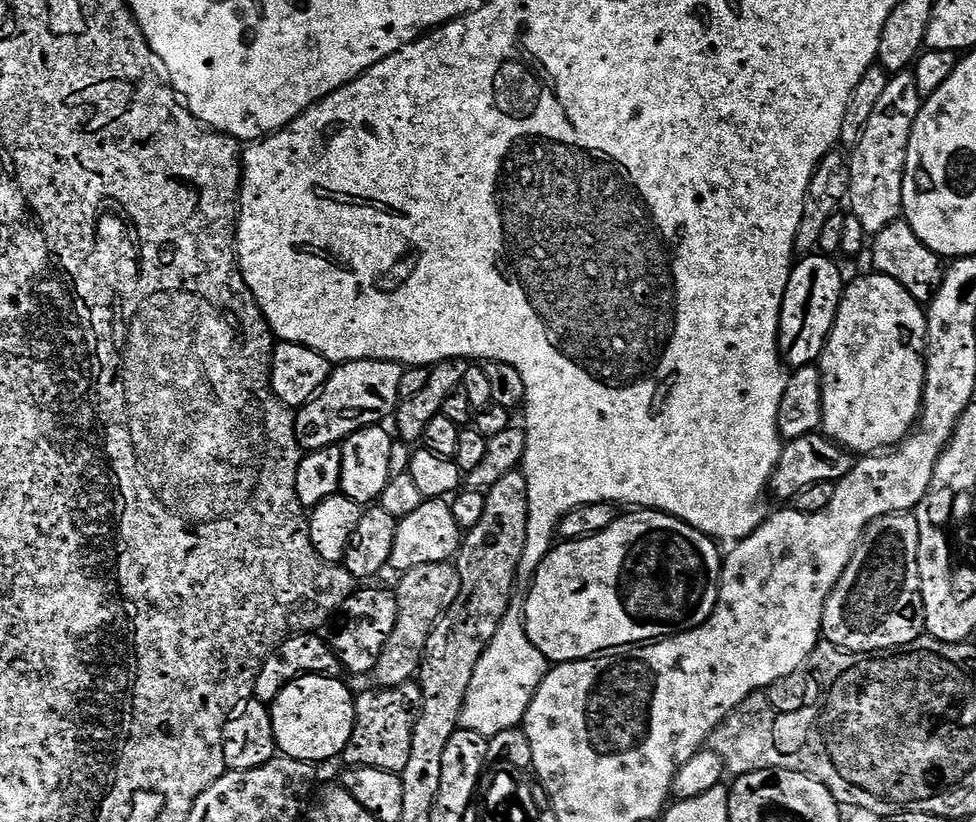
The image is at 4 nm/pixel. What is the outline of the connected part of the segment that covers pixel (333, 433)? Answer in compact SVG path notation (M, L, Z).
M351 360L350 363L337 365L328 376L320 391L295 415L295 438L301 451L305 453L320 451L326 447L339 445L358 431L358 429L377 427L395 415L402 402L402 382L405 367L389 360Z

